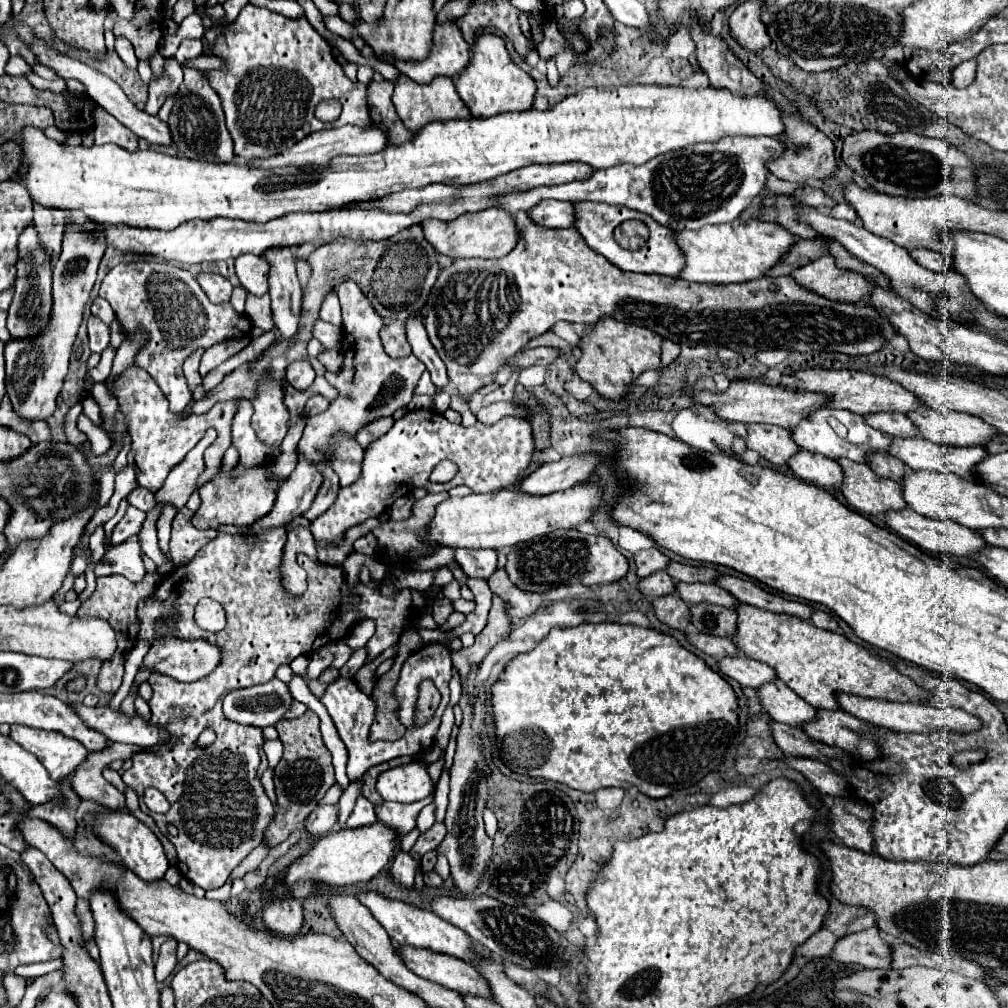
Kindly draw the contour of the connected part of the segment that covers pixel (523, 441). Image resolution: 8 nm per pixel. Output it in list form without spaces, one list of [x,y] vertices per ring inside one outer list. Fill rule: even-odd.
[[[432,409],[408,411],[386,435],[364,449],[360,479],[338,491],[332,507],[312,523],[310,531],[320,541],[336,543],[342,539],[348,527],[364,523],[368,517],[378,517],[388,505],[394,503],[394,499],[402,497],[406,489],[426,487],[428,493],[439,493],[448,491],[450,487],[466,485],[474,493],[500,491],[526,473],[532,453],[532,429],[530,423],[520,417],[504,417],[494,425],[484,425],[478,421],[472,427],[462,427],[452,425],[444,419],[444,415]],[[442,459],[456,463],[458,473],[448,483],[430,483],[428,477]]]

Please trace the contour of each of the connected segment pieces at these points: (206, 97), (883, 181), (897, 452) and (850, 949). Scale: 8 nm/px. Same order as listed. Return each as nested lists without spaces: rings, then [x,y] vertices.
[[[184,67],[184,81],[176,93],[176,101],[168,117],[168,127],[172,131],[174,147],[188,159],[208,163],[232,163],[236,159],[232,151],[232,137],[226,131],[220,97],[216,91],[212,91],[208,79],[198,69]]]
[[[878,131],[852,133],[844,141],[842,159],[852,171],[864,177],[872,189],[886,195],[934,197],[948,193],[972,201],[978,195],[970,157],[940,139],[920,137],[910,131],[900,131],[892,135],[884,135]]]
[[[920,437],[894,439],[888,449],[892,457],[898,457],[910,469],[954,473],[964,479],[974,479],[974,467],[988,455],[984,447],[956,447],[938,445]]]
[[[870,927],[866,931],[840,937],[832,949],[832,961],[856,963],[866,969],[890,967],[890,943],[880,937],[876,927]]]

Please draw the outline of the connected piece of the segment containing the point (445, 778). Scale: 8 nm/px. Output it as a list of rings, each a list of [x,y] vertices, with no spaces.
[[[442,769],[440,781],[436,786],[436,797],[434,797],[434,803],[436,803],[436,821],[442,821],[444,819],[444,811],[447,810],[449,804],[449,773]]]

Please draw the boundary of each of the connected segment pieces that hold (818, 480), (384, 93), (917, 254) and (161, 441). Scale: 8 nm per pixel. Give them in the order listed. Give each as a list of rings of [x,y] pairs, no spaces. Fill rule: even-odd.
[[[798,451],[792,455],[792,459],[788,459],[788,467],[798,479],[822,489],[832,489],[840,485],[842,479],[842,469],[836,461],[810,451]]]
[[[370,81],[368,83],[368,107],[370,107],[370,117],[372,123],[388,133],[388,143],[400,145],[412,139],[414,133],[410,133],[400,117],[396,115],[394,103],[392,103],[392,91],[394,83],[392,81]]]
[[[912,249],[910,255],[912,255],[912,259],[918,265],[926,267],[928,271],[942,273],[944,269],[948,269],[948,257],[944,253],[940,255],[940,251],[932,251],[932,249]]]
[[[136,365],[126,369],[116,379],[116,397],[118,397],[120,409],[128,421],[130,439],[132,439],[132,447],[130,447],[128,457],[130,457],[130,465],[136,471],[140,487],[146,487],[150,491],[158,491],[164,485],[168,471],[172,471],[172,467],[176,463],[180,463],[184,459],[184,455],[200,441],[202,431],[214,426],[223,426],[223,429],[218,429],[218,439],[204,453],[206,469],[204,469],[204,473],[200,473],[200,477],[196,481],[196,489],[200,489],[204,483],[212,481],[220,473],[224,451],[230,447],[230,441],[232,441],[231,424],[238,407],[237,399],[216,403],[204,415],[188,415],[188,417],[184,417],[180,413],[174,415],[168,411],[168,401],[164,399],[162,391],[154,383],[154,379],[148,373],[144,373],[144,369],[140,369]]]

